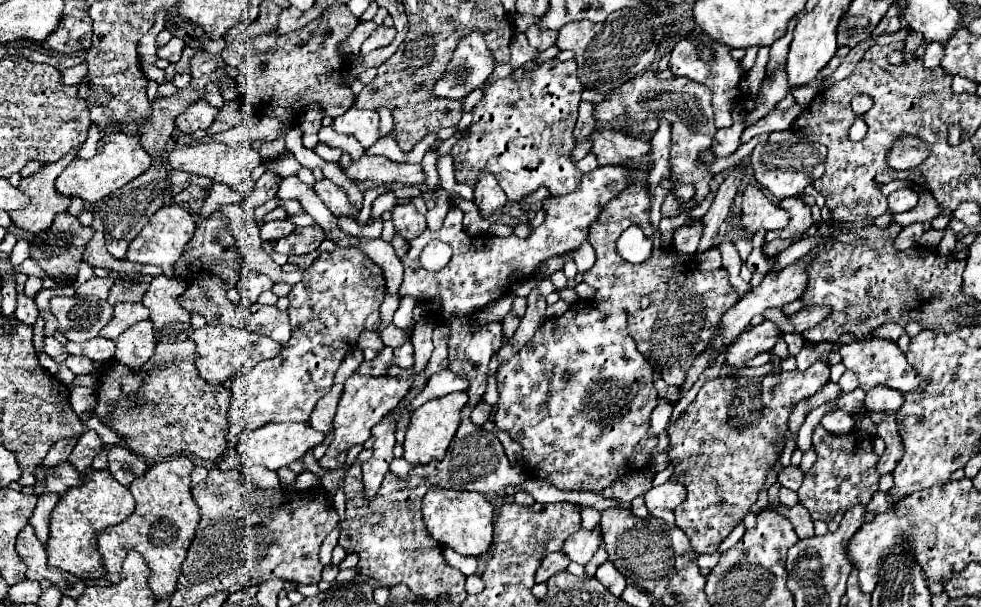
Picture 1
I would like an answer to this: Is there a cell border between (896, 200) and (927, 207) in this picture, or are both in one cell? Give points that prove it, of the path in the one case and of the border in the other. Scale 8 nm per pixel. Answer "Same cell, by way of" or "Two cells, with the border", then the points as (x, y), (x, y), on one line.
Two cells, with the border (894, 214), (903, 213), (914, 209), (914, 207), (916, 207), (916, 205), (918, 204), (919, 192)

